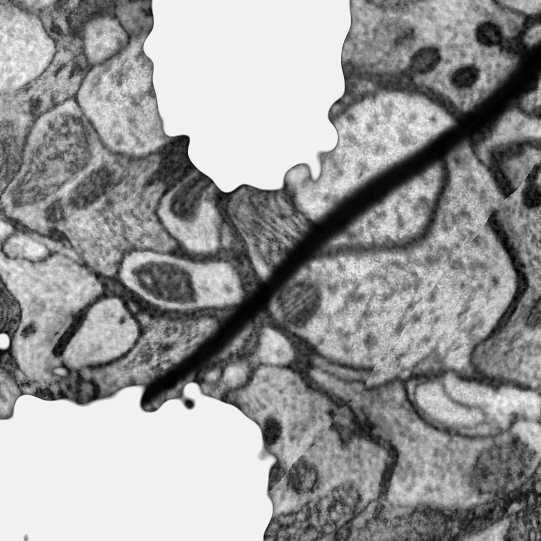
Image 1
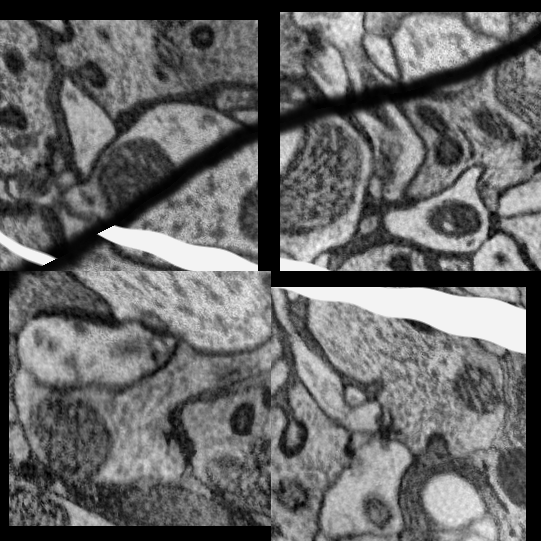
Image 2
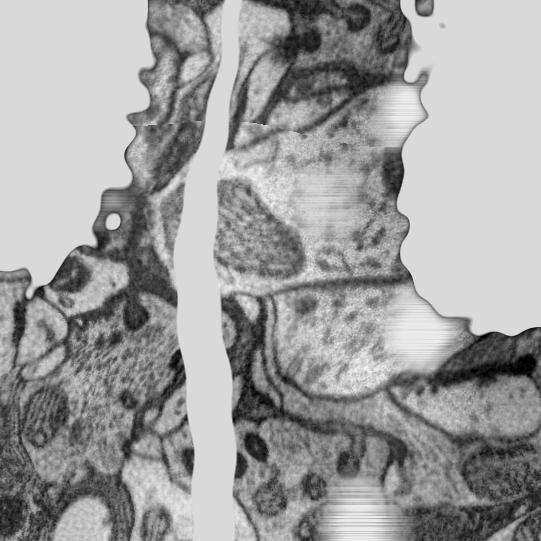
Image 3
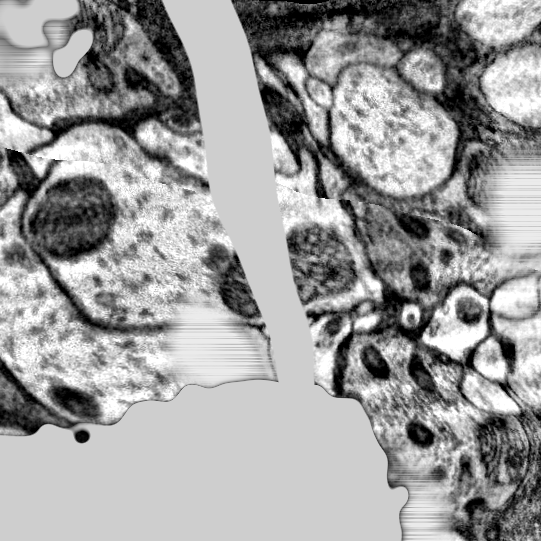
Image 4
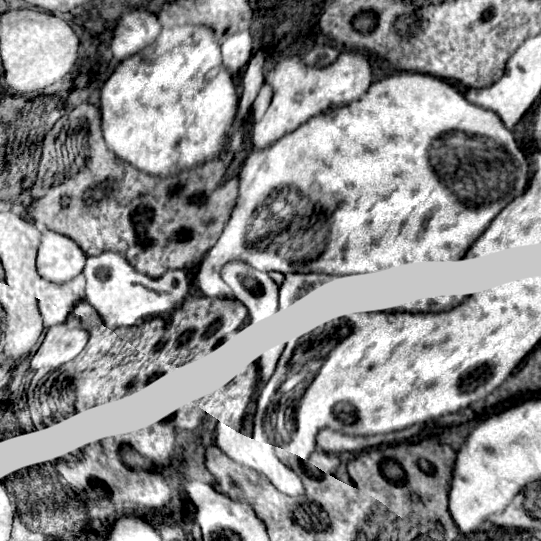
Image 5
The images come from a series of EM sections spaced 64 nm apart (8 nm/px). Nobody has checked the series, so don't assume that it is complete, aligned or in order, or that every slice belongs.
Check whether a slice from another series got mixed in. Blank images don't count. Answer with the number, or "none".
none

